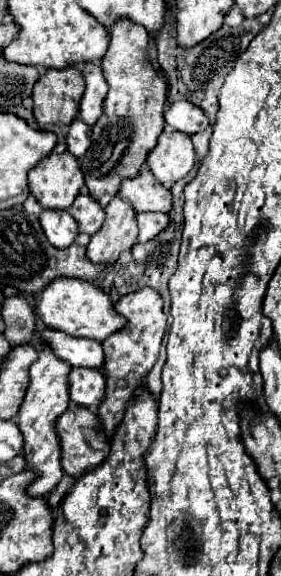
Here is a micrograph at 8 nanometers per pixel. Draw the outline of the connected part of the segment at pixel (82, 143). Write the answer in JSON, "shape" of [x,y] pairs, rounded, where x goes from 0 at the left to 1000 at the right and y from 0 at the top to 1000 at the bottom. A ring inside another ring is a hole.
{"shape":[[[267,207],[246,217],[246,231],[238,231],[238,259],[253,269],[281,273],[302,269],[302,262],[324,255],[324,241],[317,241],[317,217],[295,214],[288,207]]]}

